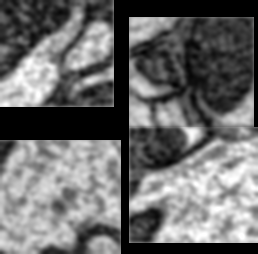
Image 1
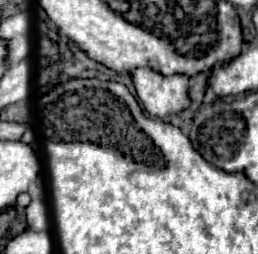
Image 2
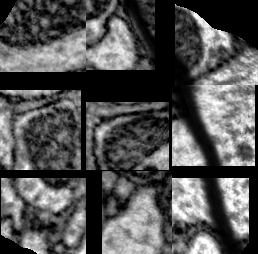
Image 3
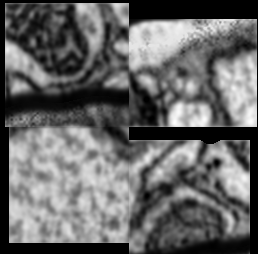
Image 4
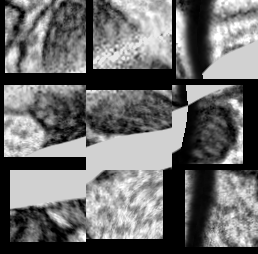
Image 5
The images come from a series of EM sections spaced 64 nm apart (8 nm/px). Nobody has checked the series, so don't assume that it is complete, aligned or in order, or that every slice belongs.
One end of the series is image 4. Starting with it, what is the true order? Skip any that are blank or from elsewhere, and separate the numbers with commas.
4, 3, 5, 2, 1

